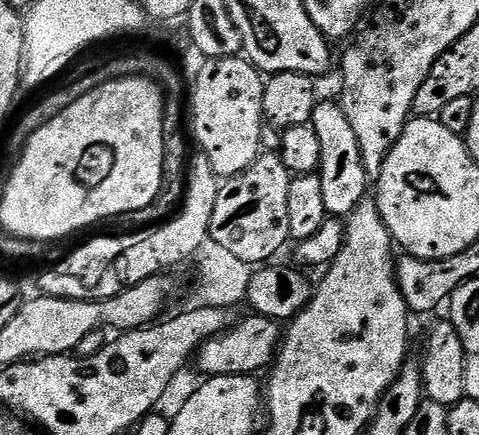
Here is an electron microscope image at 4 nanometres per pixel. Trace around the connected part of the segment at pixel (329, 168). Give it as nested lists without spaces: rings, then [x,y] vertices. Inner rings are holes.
[[[321,100],[312,113],[310,124],[314,127],[314,131],[318,131],[318,140],[322,146],[318,174],[321,179],[325,211],[333,217],[347,218],[370,189],[370,178],[362,163],[362,151],[358,148],[358,138],[350,127],[350,119],[346,119],[346,115],[335,100]]]

